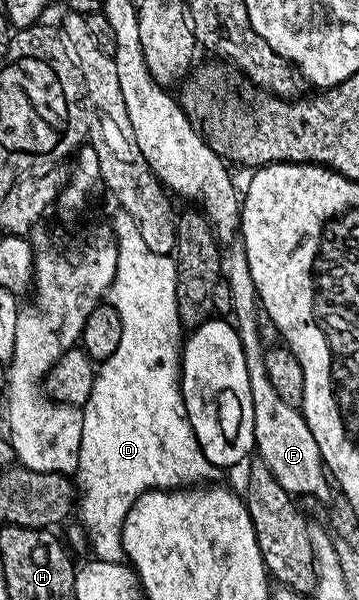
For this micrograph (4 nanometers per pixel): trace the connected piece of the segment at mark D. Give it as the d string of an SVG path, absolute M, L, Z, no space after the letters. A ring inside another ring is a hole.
M118 212L115 213L112 229L114 239L118 245L118 255L116 256L116 274L108 291L108 301L116 312L120 312L120 345L117 346L116 352L108 356L97 367L92 384L92 396L87 400L86 405L81 407L82 431L80 432L80 452L78 453L78 468L76 471L76 486L80 493L76 498L76 518L82 521L82 526L86 529L86 538L90 541L90 546L94 549L93 557L100 561L117 562L123 557L122 553L122 525L132 508L132 504L141 494L147 490L176 490L179 488L194 488L207 480L214 480L217 474L220 474L219 467L214 466L204 456L196 436L192 432L192 424L186 419L186 409L182 399L182 384L180 381L180 349L184 342L180 335L184 327L178 321L178 309L176 308L176 272L178 263L169 254L157 254L148 249L148 244L140 237L140 228L136 228L136 220L132 216Z

